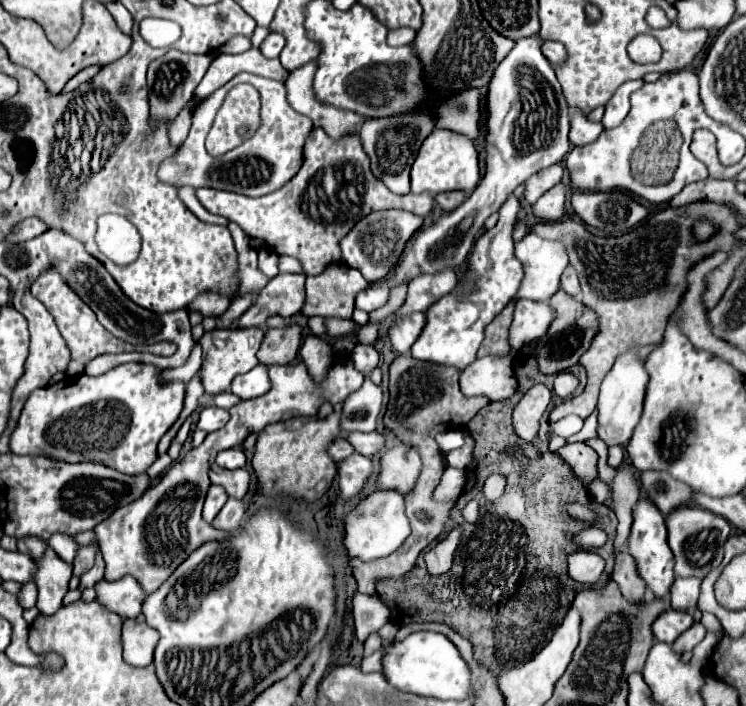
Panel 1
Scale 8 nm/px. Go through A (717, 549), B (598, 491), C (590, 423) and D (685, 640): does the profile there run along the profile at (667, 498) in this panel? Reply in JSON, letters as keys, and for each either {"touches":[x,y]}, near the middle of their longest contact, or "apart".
{"A":{"touches":[678,507]},"B":"apart","C":"apart","D":"apart"}

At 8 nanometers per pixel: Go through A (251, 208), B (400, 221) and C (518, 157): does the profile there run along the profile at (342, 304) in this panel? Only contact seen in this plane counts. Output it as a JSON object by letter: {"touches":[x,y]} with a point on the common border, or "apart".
{"A":{"touches":[324,269]},"B":{"touches":[356,269]},"C":{"touches":[358,293]}}

